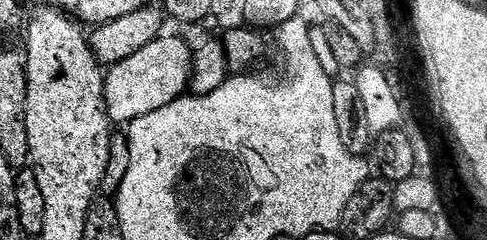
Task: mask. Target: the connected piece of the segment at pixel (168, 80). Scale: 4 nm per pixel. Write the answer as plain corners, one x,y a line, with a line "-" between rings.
158,36
147,48
108,67
105,76
105,110
110,123
128,124
147,112
159,112
190,89
193,77
193,50
181,38

